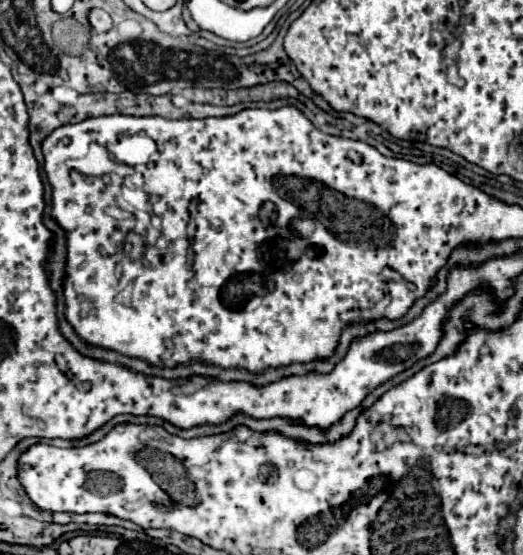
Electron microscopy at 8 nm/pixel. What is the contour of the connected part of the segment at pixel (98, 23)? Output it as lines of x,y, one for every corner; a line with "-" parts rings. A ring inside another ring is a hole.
92,10
90,14
88,14
88,20
90,20
90,24
92,24
92,28
96,30
96,32
108,32
110,28
112,28
112,18
110,18
110,14
106,14
104,10

